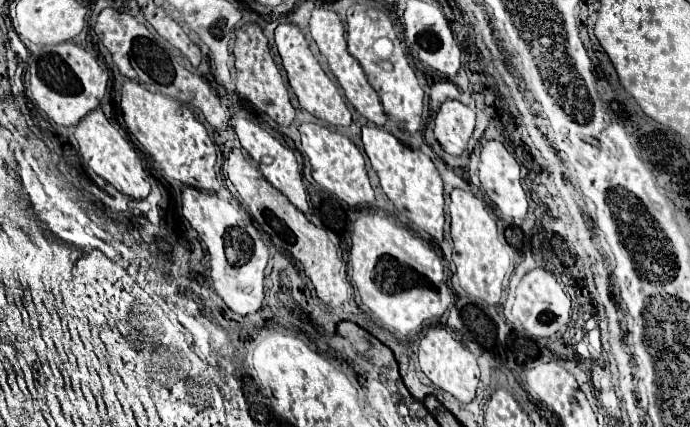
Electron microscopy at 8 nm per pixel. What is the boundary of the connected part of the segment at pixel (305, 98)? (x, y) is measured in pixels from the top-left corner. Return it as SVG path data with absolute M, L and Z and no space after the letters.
M291 23L279 25L275 29L275 45L277 45L279 55L283 59L283 67L287 71L289 85L295 91L301 107L307 113L315 115L317 119L321 119L325 123L331 123L335 127L349 127L351 125L351 111L347 109L347 105L345 105L343 97L339 95L335 83L327 77L327 73L319 65L317 57L309 51L309 45L307 45L303 33L299 31L299 27L297 25L291 25Z

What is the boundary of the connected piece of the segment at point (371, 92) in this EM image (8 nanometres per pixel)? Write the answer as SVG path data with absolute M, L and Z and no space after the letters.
M323 7L313 9L313 11L311 11L311 21L309 21L309 31L311 31L311 37L313 37L313 41L317 43L319 51L327 57L329 69L333 71L333 75L335 75L337 81L339 81L339 85L343 87L345 97L349 99L349 103L351 103L363 117L367 117L369 121L373 121L375 125L379 125L379 127L385 125L387 117L385 117L385 113L383 113L383 105L381 105L381 101L379 101L379 95L377 95L375 89L369 85L369 81L367 81L361 65L349 55L349 51L347 51L347 41L345 41L345 29L343 29L343 23L339 21L337 13L335 13L335 11L329 11L329 9L323 9Z

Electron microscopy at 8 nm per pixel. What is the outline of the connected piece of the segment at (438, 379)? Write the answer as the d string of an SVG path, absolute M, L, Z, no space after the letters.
M433 327L425 333L419 343L419 365L421 371L443 391L451 393L461 403L469 403L475 397L475 389L479 383L479 367L477 357L453 335L447 327Z

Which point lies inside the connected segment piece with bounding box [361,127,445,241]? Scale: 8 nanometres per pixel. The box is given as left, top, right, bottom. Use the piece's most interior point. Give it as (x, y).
(408, 177)

